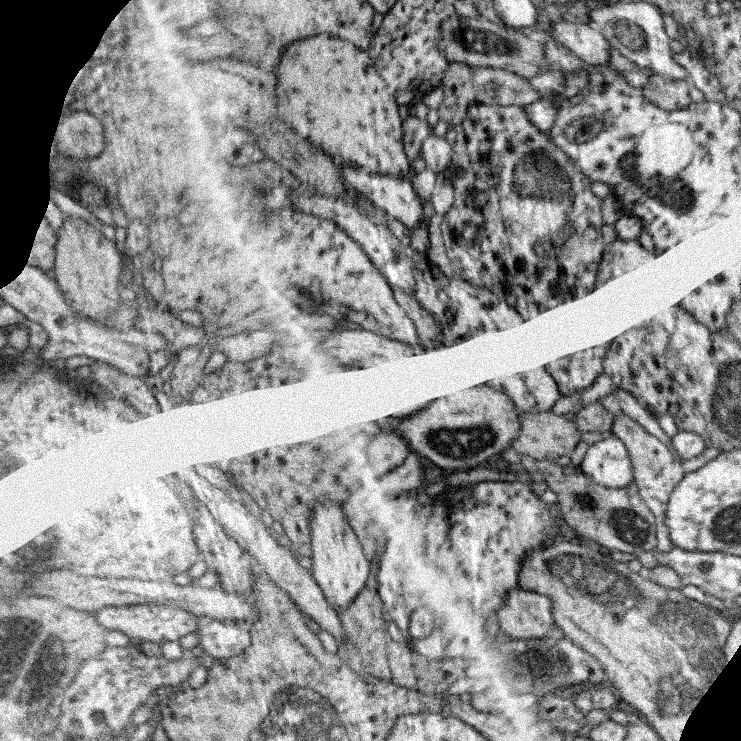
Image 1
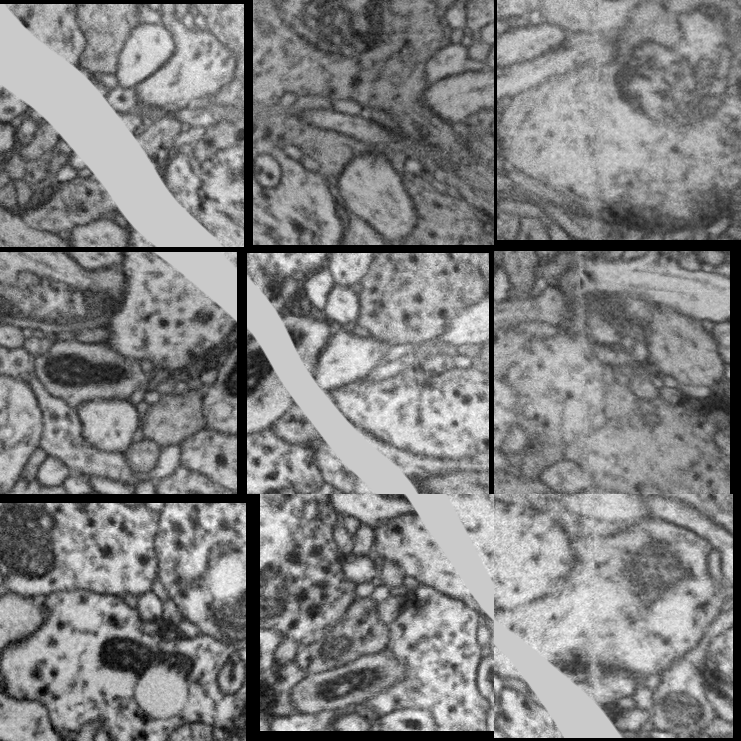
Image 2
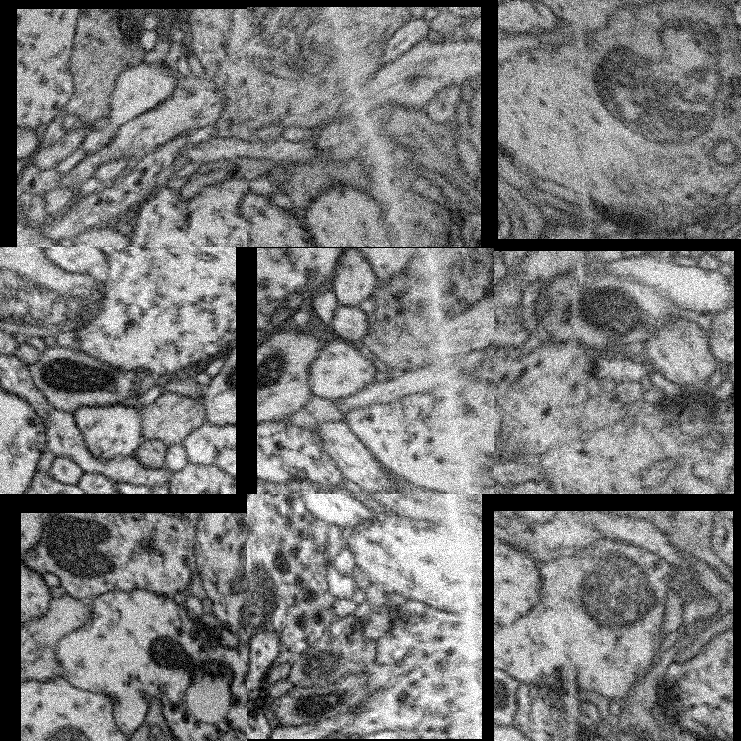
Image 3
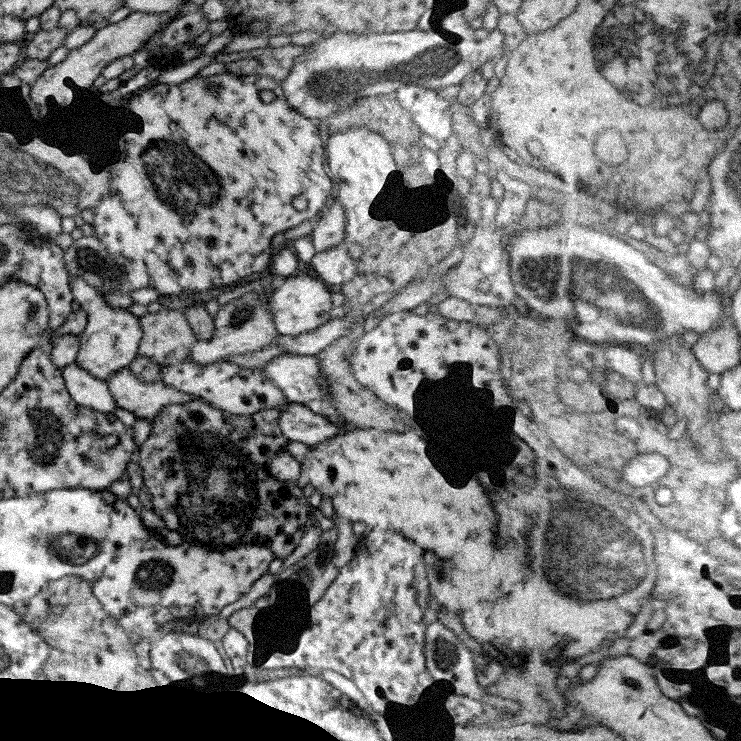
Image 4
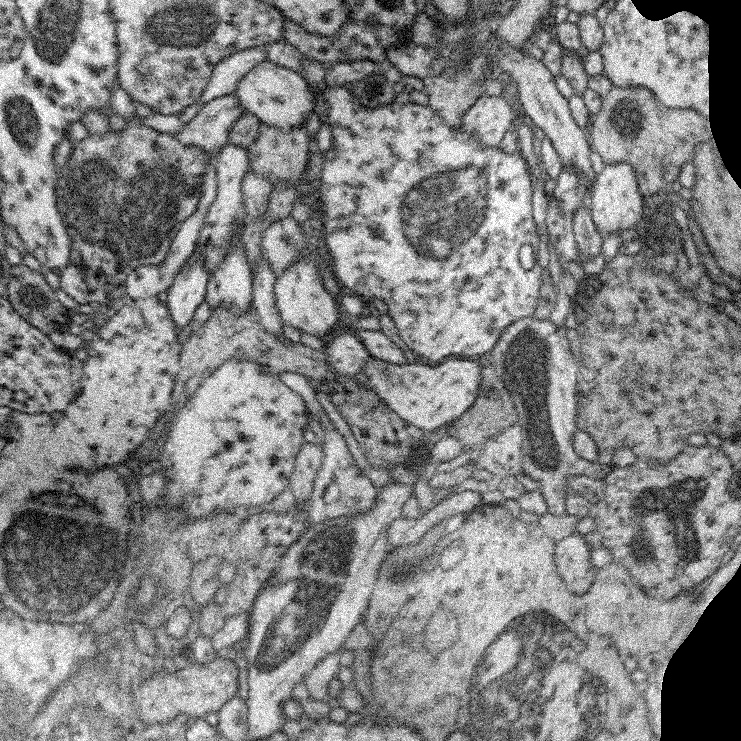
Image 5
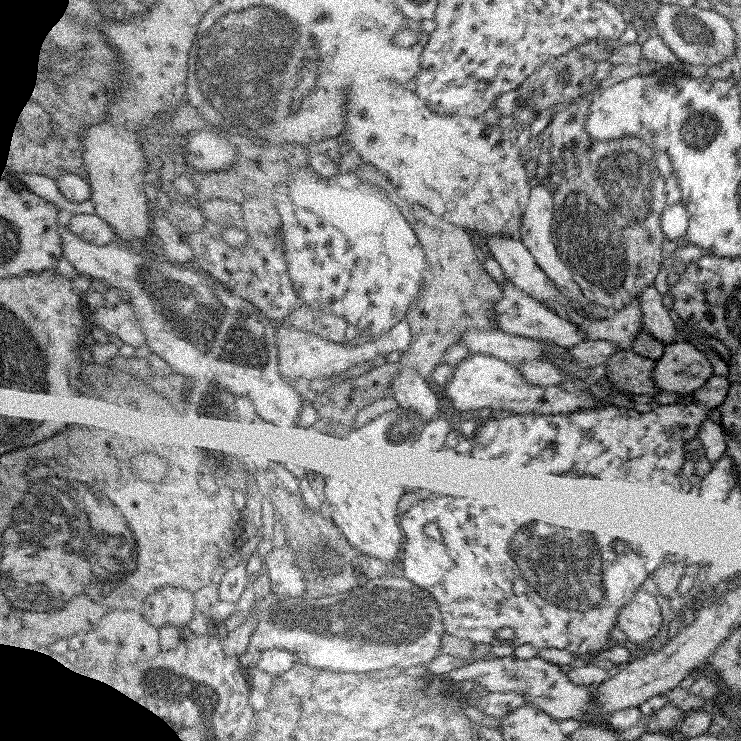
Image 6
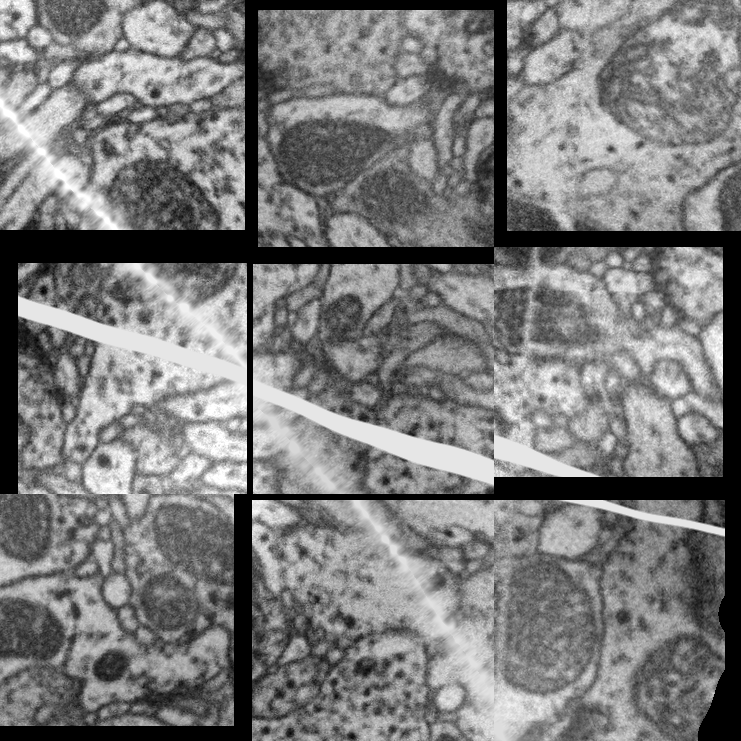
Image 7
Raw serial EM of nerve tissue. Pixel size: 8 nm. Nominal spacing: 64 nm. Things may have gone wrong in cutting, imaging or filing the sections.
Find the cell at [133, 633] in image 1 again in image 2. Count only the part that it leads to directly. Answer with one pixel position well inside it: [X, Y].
[522, 44]

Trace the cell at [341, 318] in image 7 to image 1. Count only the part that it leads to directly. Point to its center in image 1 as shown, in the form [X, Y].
[341, 570]

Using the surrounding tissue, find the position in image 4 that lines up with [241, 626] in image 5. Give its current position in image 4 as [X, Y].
[621, 353]

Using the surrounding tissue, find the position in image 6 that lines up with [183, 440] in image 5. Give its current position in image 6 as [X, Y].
[362, 203]

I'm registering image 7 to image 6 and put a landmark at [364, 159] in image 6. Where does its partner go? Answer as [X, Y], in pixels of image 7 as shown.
[442, 560]

